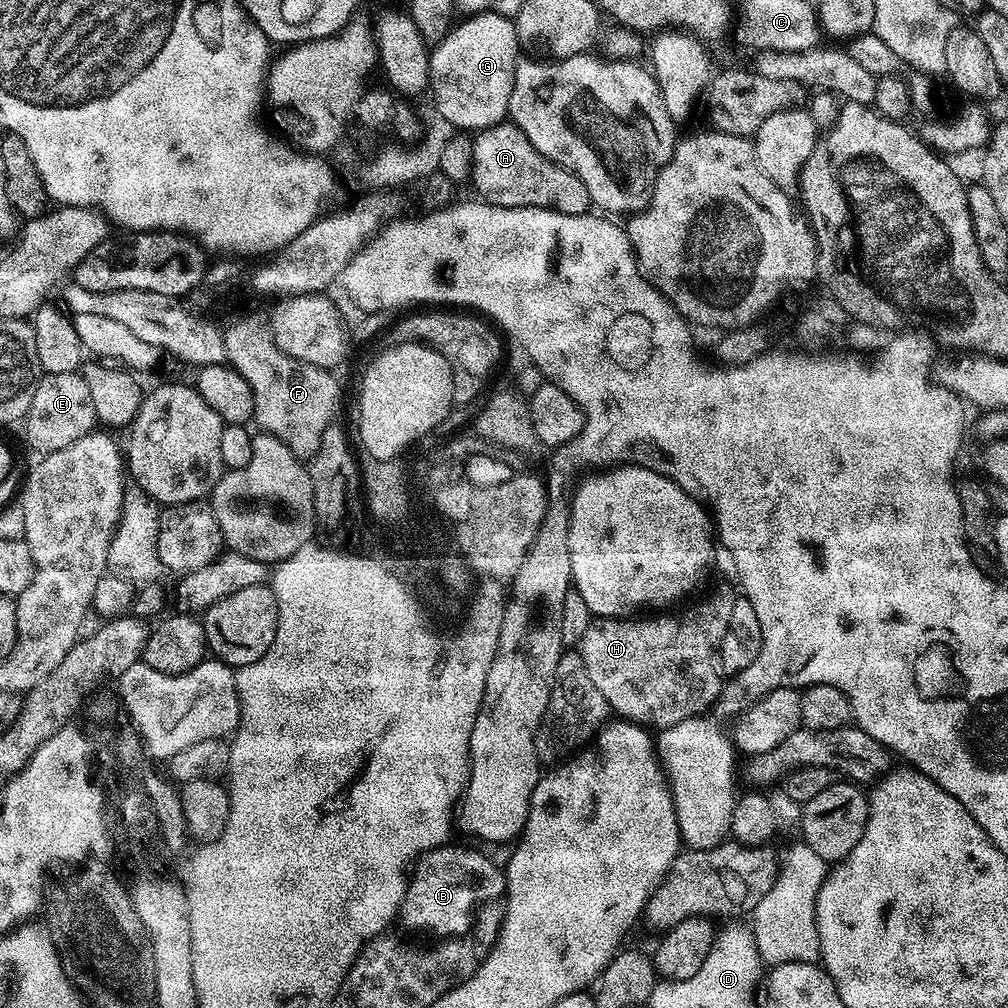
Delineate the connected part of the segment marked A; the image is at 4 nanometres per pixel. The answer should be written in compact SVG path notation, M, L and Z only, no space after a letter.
M503 122L492 125L475 133L473 144L473 160L470 183L476 187L475 195L485 204L502 206L503 208L549 208L567 216L585 215L593 207L590 194L586 194L586 186L570 170L558 166L550 158L538 154L534 146L530 146L530 138L514 123Z

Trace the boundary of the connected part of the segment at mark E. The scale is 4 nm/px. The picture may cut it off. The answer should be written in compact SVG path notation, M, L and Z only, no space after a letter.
M80 372L70 374L43 373L36 382L34 398L30 402L30 410L23 425L28 440L41 453L57 452L78 438L89 436L97 427L98 421L94 414L94 401L90 398L90 386L86 386Z

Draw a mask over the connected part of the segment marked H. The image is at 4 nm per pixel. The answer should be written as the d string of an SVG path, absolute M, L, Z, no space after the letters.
M720 588L717 592L709 594L705 600L697 602L693 608L688 608L685 612L676 612L673 616L664 616L668 614L648 614L645 620L636 620L640 618L596 618L593 619L591 626L586 630L586 634L582 634L578 645L578 651L582 662L586 662L586 674L590 674L590 682L594 682L594 686L598 686L598 691L601 692L602 698L606 698L609 709L613 713L616 712L617 717L623 718L625 721L647 726L652 730L669 728L683 720L689 720L695 716L703 716L709 710L708 707L712 703L719 701L722 696L722 669L720 666L720 647L722 646L722 638L726 635L726 626L730 626L730 614L734 610L734 602L736 601L737 593L731 592L728 588Z

